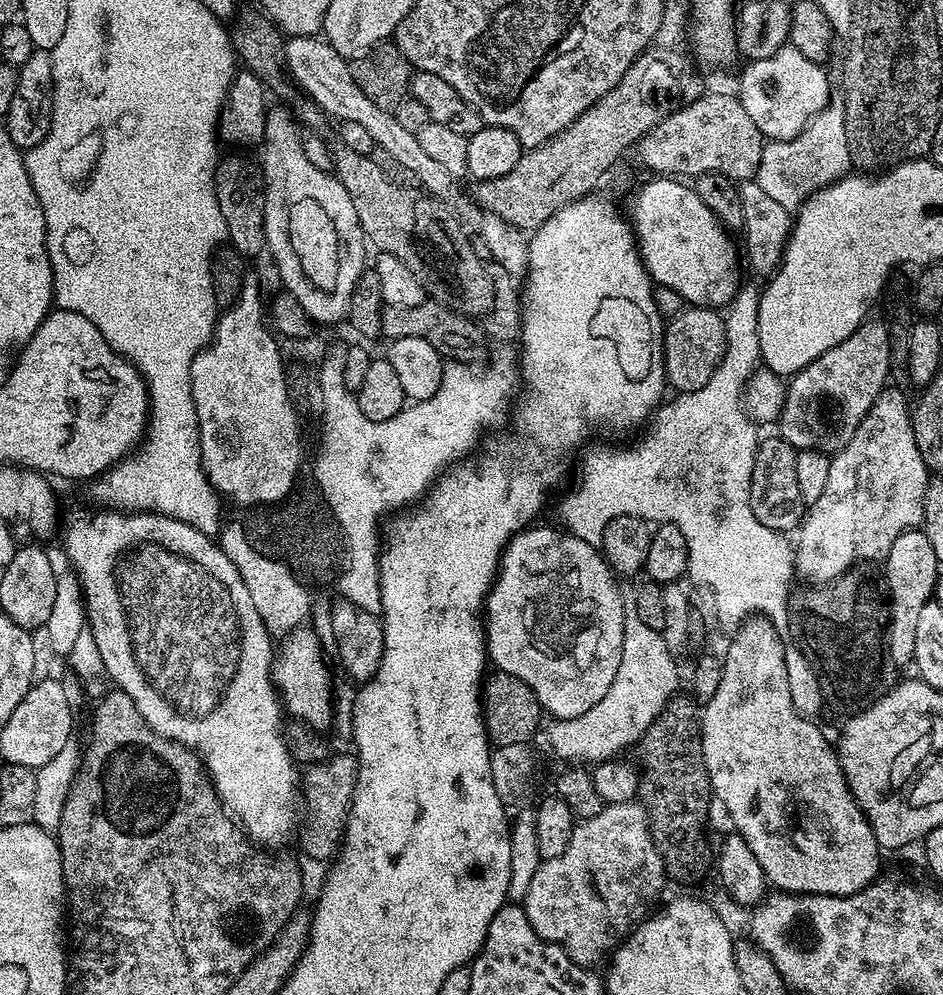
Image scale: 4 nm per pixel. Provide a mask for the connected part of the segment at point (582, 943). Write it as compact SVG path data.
M605 804L602 814L594 814L594 818L577 823L572 829L570 846L566 846L562 854L549 860L541 859L530 881L530 890L526 890L524 895L522 907L526 918L530 918L530 926L534 926L543 940L559 944L576 964L596 966L653 911L655 900L664 888L664 880L664 863L652 841L643 804Z

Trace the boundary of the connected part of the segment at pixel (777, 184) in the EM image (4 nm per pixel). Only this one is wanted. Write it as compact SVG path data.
M832 98L817 116L805 123L804 129L794 138L768 140L765 143L762 162L758 162L754 180L763 193L774 198L779 205L796 210L825 184L832 184L840 177L849 175L851 168L850 148L846 146L844 101Z

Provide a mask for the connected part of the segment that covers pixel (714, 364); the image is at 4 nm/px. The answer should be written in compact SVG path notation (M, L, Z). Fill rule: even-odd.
M685 307L667 321L664 330L664 375L677 393L702 390L724 357L724 316L711 308Z

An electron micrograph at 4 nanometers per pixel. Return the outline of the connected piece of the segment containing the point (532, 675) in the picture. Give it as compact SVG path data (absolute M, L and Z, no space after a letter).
M536 527L516 533L500 558L500 571L486 601L488 659L499 671L526 682L549 717L569 720L586 714L590 706L598 706L606 690L614 686L614 674L622 662L625 597L620 596L617 577L597 545L582 542L559 527Z

